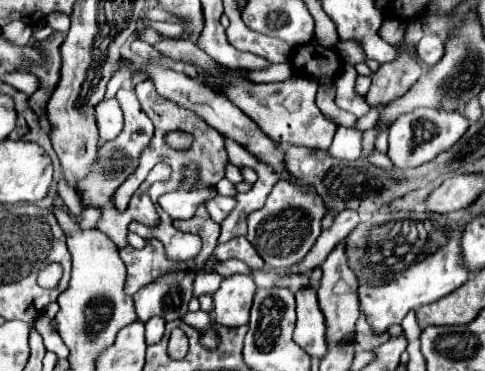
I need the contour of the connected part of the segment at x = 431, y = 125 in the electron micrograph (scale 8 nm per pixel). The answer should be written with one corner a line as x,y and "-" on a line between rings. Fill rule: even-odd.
415,109
411,113
405,113
395,119
395,123
389,129
389,159
395,167
417,167
423,163
429,163
439,151
449,149
455,145
463,133
467,131
469,121
459,111
445,111
445,109

